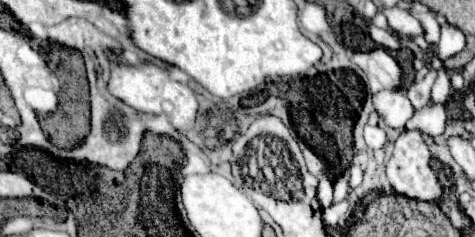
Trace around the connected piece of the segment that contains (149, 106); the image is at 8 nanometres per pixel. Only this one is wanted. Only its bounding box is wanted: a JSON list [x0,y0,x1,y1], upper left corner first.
[108,64,198,130]

